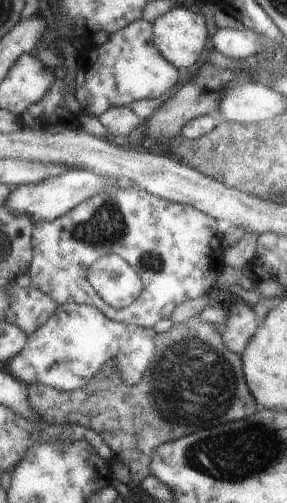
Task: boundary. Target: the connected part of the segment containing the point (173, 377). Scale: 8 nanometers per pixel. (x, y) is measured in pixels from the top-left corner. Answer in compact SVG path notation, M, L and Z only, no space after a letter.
M192 316L185 322L172 323L166 332L155 333L153 336L154 356L146 366L142 378L136 384L127 385L122 380L110 380L106 372L98 370L84 386L70 392L54 390L41 384L27 384L26 398L32 410L40 416L55 420L55 416L68 417L87 429L92 429L104 441L104 444L113 452L112 461L120 462L128 468L128 485L136 486L148 475L150 454L156 446L186 436L190 432L216 426L230 420L240 420L254 414L254 402L242 376L242 366L239 355L224 348L218 332L211 323Z

